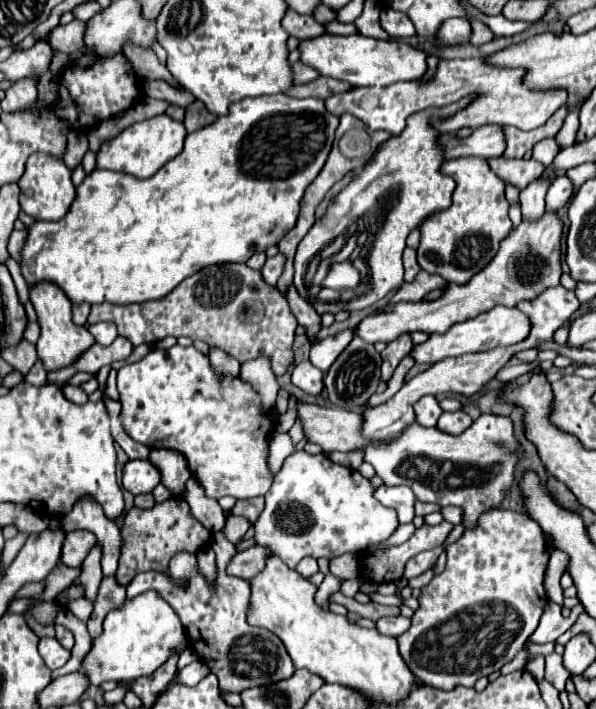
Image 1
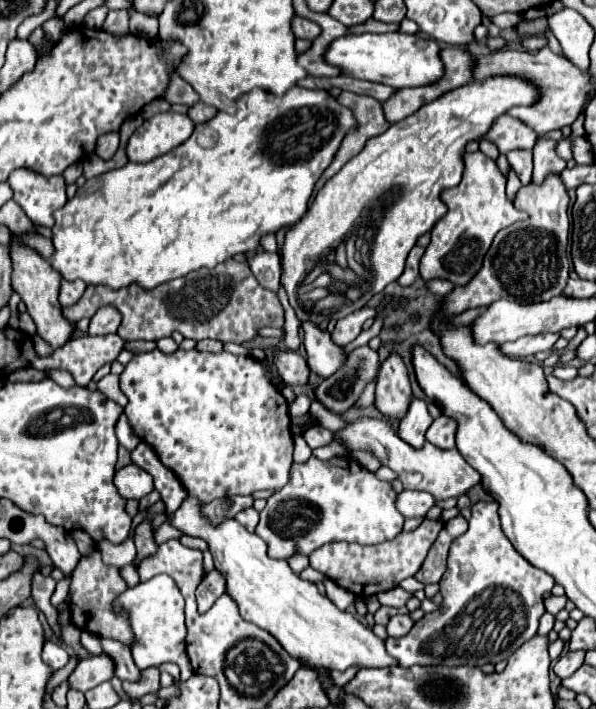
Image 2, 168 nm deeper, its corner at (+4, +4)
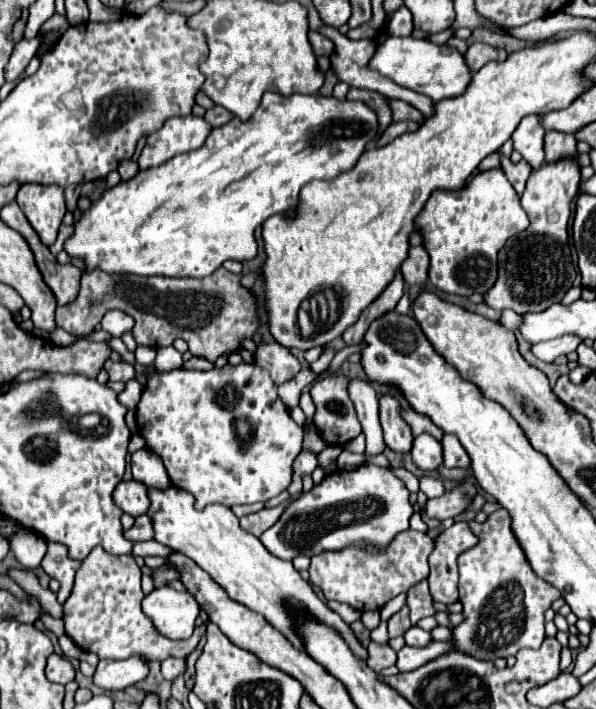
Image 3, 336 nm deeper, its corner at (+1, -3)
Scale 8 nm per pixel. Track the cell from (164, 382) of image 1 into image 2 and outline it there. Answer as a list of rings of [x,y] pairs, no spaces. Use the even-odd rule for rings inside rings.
[[[178,348],[172,354],[150,350],[150,352],[142,352],[136,354],[124,368],[124,372],[120,374],[120,388],[122,392],[128,396],[128,404],[124,408],[124,414],[128,416],[128,422],[134,430],[134,434],[138,434],[148,446],[154,448],[154,452],[158,454],[160,462],[168,468],[172,468],[172,472],[178,476],[178,480],[182,482],[182,486],[188,490],[190,496],[196,496],[202,504],[212,502],[216,498],[226,498],[226,496],[234,496],[234,494],[252,494],[256,490],[278,490],[286,484],[288,480],[288,470],[292,464],[292,436],[290,436],[290,416],[288,416],[288,402],[286,398],[276,390],[276,386],[272,382],[266,380],[262,364],[256,358],[250,356],[234,356],[228,352],[220,352],[220,354],[212,354],[212,352],[200,352],[196,348],[192,350],[182,350]]]

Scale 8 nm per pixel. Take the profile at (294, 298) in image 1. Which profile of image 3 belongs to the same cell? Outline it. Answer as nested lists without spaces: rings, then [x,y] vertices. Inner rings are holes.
[[[351,379],[349,395],[351,395],[353,403],[355,403],[355,411],[359,415],[361,425],[363,425],[363,433],[365,433],[365,441],[367,441],[365,455],[367,457],[375,457],[375,455],[385,451],[383,431],[381,431],[381,423],[379,423],[377,393],[371,387],[371,383],[359,381],[359,379]]]

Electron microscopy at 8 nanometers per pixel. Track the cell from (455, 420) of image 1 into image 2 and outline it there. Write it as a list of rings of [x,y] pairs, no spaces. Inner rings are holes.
[[[442,414],[432,422],[430,430],[426,432],[426,440],[436,444],[438,448],[454,448],[456,430],[458,430],[458,424],[450,416]]]

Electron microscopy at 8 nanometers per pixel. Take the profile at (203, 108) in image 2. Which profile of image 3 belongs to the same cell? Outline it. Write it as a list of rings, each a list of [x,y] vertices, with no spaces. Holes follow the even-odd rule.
[[[215,105],[213,109],[209,109],[209,111],[205,113],[205,119],[207,119],[213,127],[221,127],[221,125],[225,125],[225,123],[229,123],[229,121],[233,119],[233,113],[229,113],[225,107]]]

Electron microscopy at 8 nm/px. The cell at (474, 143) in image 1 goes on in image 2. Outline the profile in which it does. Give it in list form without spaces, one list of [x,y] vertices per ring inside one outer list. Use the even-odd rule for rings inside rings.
[[[498,116],[494,120],[494,124],[490,126],[490,130],[482,136],[482,140],[494,142],[500,150],[500,154],[506,154],[510,150],[516,148],[526,148],[532,150],[536,144],[536,132],[532,128],[528,128],[526,124],[522,124],[520,120],[512,118],[512,116]]]

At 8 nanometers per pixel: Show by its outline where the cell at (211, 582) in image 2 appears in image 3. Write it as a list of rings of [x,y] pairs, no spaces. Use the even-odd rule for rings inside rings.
[[[95,547],[83,561],[81,567],[75,575],[75,587],[69,595],[69,599],[63,603],[63,623],[65,623],[65,633],[81,647],[83,651],[95,653],[99,659],[127,659],[133,653],[145,655],[149,661],[163,661],[167,657],[181,657],[185,659],[191,655],[201,641],[201,635],[205,633],[205,625],[197,627],[195,633],[185,639],[185,641],[171,641],[163,637],[155,627],[153,621],[143,613],[141,601],[143,601],[143,591],[141,591],[141,569],[135,563],[131,555],[109,555],[101,547]]]

